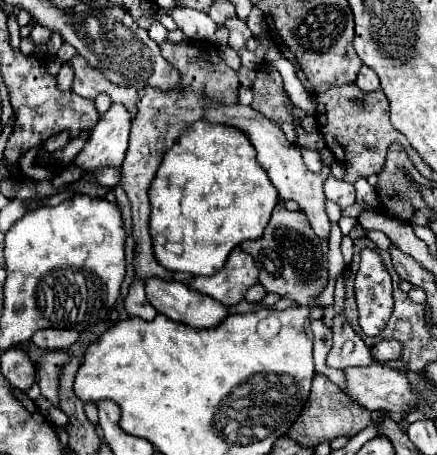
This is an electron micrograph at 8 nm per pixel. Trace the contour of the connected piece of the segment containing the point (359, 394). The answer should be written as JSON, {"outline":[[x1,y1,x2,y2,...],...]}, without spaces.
{"outline":[[372,363,368,367,348,367,346,369,346,379,348,379,348,391,346,395,356,399,362,407,368,407,370,411,380,409,384,413,408,413,418,407,418,397,406,377,404,371,392,369,388,365]]}

